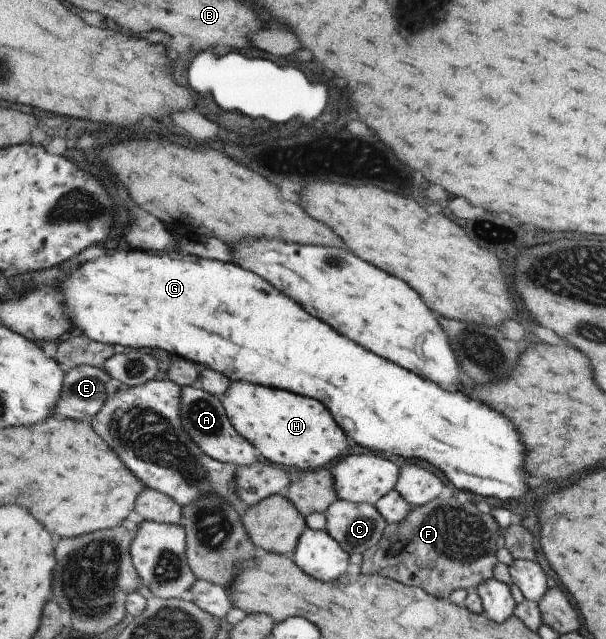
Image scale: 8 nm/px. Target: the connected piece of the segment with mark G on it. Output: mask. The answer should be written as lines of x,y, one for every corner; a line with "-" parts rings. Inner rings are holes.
122,250
122,252
114,252
112,256
102,256
98,260
90,260
80,264
80,268
72,274
68,274
62,280
62,296
64,296
64,308
68,308
68,320
74,322
74,327
78,328
84,334
88,334
92,340
104,342
112,346
130,346
130,348
154,348
166,350
170,355
178,354
186,360
194,360
198,364
204,364
204,367
218,370
222,374
226,374
230,380
248,381
254,384
264,384
264,386
272,386
272,388
284,389
296,394
304,394
304,396
312,396
316,400
324,400
324,404
328,404
328,408
332,408
332,414
336,416
336,420
340,420
340,424
344,424
344,430
348,432
348,436
352,440
356,440
360,446
364,448
374,448
374,452
382,452
382,454
396,454
402,458
410,458
410,456
418,456
420,460
432,464
434,468
440,470
456,484
456,488
460,491
476,492
482,496
492,496
492,498
500,498
504,502
508,500
522,500
524,494
528,492
528,484
526,484
526,470
524,470
524,442
522,442
522,434
518,432
516,424
506,418
504,414
496,412
494,408
490,408
488,404
482,404
474,398
468,398
462,392
448,392
444,388
440,388
438,384
424,380
416,374
410,374
408,370
404,370
402,366
376,356
374,352
360,348
360,344
344,338
342,334
338,334
334,328
330,328
326,322
322,322
320,318
312,318
312,314
298,304
296,300
292,300
290,296
286,296
284,292
280,292
276,286
272,286
266,278
244,270
242,266
236,268
236,264
226,264
220,260
202,260
198,256
184,256
180,252
142,252
142,250

